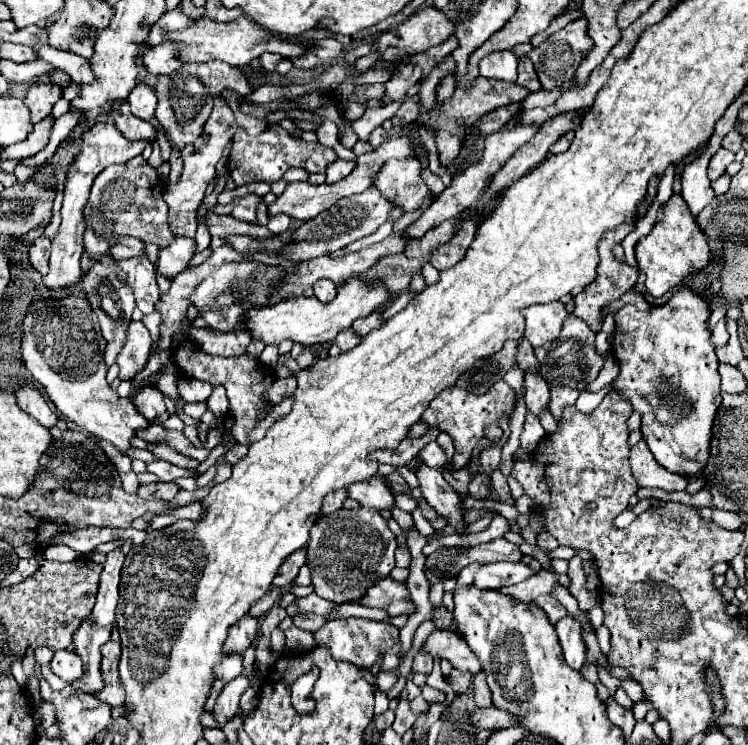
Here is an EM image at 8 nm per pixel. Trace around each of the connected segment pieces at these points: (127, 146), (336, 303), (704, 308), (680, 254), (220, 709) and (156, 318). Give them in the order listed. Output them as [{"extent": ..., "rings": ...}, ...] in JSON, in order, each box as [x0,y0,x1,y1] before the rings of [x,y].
[{"extent":[45,122,149,288],"rings":[[[113,122],[107,124],[95,124],[91,130],[83,134],[81,150],[75,156],[75,162],[71,162],[65,178],[65,190],[63,190],[63,206],[61,206],[61,226],[57,236],[51,240],[51,256],[49,256],[49,274],[45,276],[45,284],[49,288],[61,288],[61,286],[71,286],[77,284],[81,278],[81,268],[79,260],[83,254],[83,232],[85,232],[85,222],[83,222],[83,208],[89,198],[91,184],[95,176],[105,170],[111,164],[123,164],[143,152],[143,148],[149,142],[129,142]]]},{"extent":[237,278,391,346],"rings":[[[351,278],[347,284],[337,288],[337,296],[327,304],[319,302],[317,298],[295,296],[295,298],[283,298],[273,306],[251,308],[243,314],[237,330],[247,330],[253,340],[261,340],[265,344],[279,344],[283,340],[291,340],[303,346],[313,346],[313,344],[335,340],[335,336],[341,330],[349,328],[353,320],[365,318],[387,304],[391,304],[391,294],[385,290],[383,284],[367,286],[361,280]]]},{"extent":[613,288,721,476],"rings":[[[681,288],[665,306],[639,312],[633,304],[615,316],[613,356],[621,368],[613,386],[641,412],[643,440],[665,470],[699,476],[709,460],[711,428],[721,404],[719,362],[709,342],[709,306],[691,288]]]},{"extent":[635,194,711,296],"rings":[[[677,194],[671,196],[671,200],[665,204],[665,218],[663,222],[655,224],[651,234],[641,238],[635,246],[635,256],[639,270],[645,272],[645,288],[653,296],[663,296],[667,288],[677,286],[687,274],[703,270],[711,260],[711,250],[707,244],[707,238],[703,236],[701,228],[697,226],[693,214],[689,212],[685,200]]]},{"extent":[213,674,251,728],"rings":[[[243,674],[237,676],[233,682],[225,684],[221,696],[217,698],[215,710],[213,710],[213,716],[215,716],[215,722],[219,728],[223,728],[233,716],[239,714],[239,698],[249,686],[251,686],[251,680],[245,678]]]},{"extent":[142,310,164,352],"rings":[[[158,310],[153,311],[150,314],[144,315],[142,322],[145,324],[147,329],[150,332],[150,335],[153,340],[153,352],[163,352],[164,350],[161,350],[159,346],[157,346],[157,342],[160,338],[160,332],[159,332],[159,326],[161,324],[161,314]]]}]

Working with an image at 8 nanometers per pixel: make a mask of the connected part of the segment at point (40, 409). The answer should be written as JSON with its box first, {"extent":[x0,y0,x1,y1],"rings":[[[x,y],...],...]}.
{"extent":[15,388,57,428],"rings":[[[19,388],[19,390],[15,392],[15,396],[17,396],[17,404],[19,404],[27,414],[31,414],[39,424],[43,424],[45,428],[55,426],[57,414],[55,414],[53,408],[45,402],[45,398],[41,396],[39,390],[35,390],[35,388]]]}

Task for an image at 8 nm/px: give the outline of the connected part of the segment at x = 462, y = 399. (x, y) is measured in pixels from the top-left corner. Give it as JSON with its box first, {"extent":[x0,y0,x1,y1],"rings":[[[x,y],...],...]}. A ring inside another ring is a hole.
{"extent":[423,380,515,470],"rings":[[[499,380],[491,386],[491,390],[487,390],[483,396],[475,396],[459,386],[451,386],[447,390],[443,390],[431,404],[429,408],[425,410],[423,414],[423,420],[429,424],[429,426],[439,426],[441,432],[447,432],[455,444],[455,454],[453,454],[453,470],[459,470],[463,468],[471,456],[473,456],[473,448],[477,444],[479,438],[483,438],[483,430],[485,426],[491,426],[491,424],[497,424],[499,416],[509,416],[511,410],[515,408],[515,392],[513,388],[505,382],[505,380]]]}

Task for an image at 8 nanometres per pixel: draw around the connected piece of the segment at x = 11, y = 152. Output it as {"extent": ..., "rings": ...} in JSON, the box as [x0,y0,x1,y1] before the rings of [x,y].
{"extent":[1,116,55,160],"rings":[[[47,116],[47,120],[43,120],[43,122],[37,122],[35,130],[29,134],[29,138],[25,142],[19,142],[19,144],[5,148],[5,152],[1,154],[1,160],[5,160],[5,158],[17,158],[19,160],[19,158],[27,158],[27,156],[41,152],[49,142],[53,124],[55,124],[53,116]]]}

